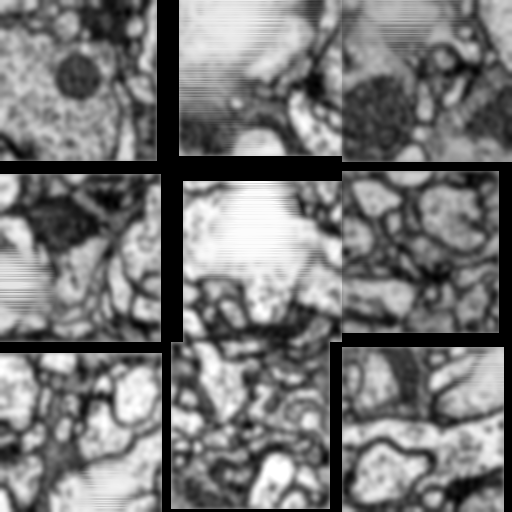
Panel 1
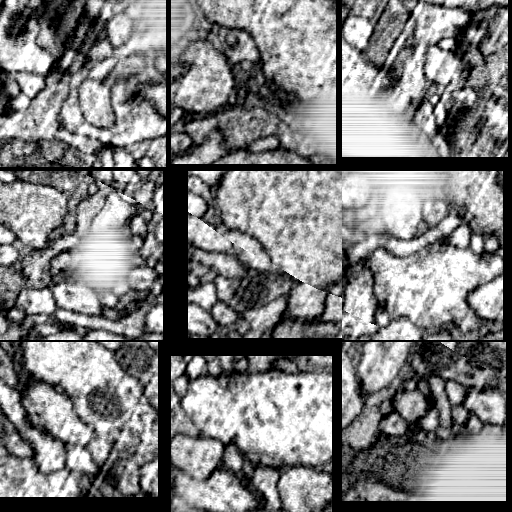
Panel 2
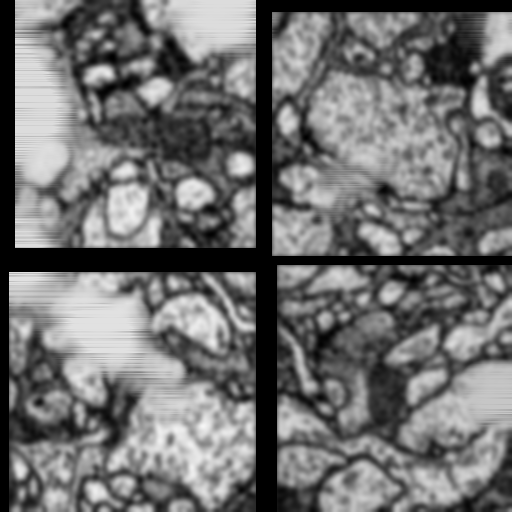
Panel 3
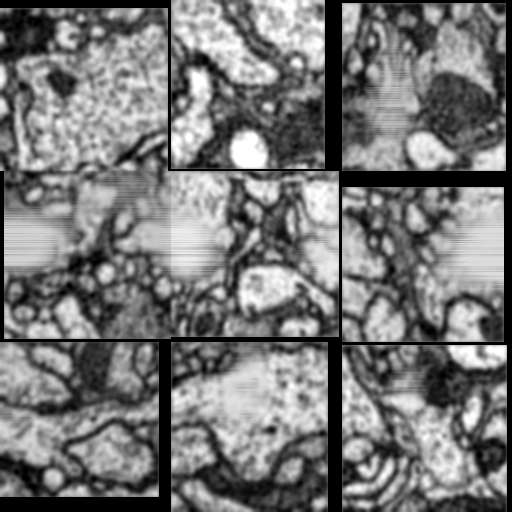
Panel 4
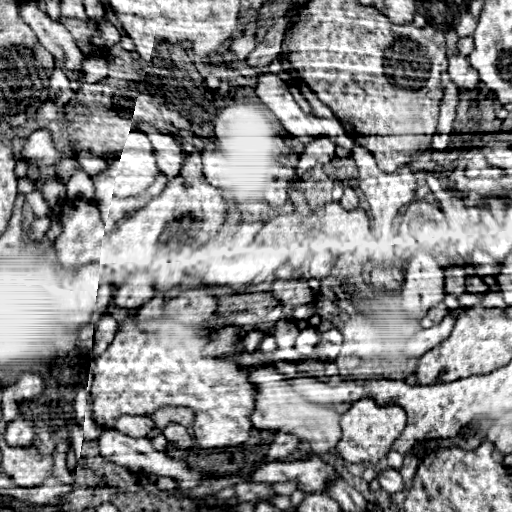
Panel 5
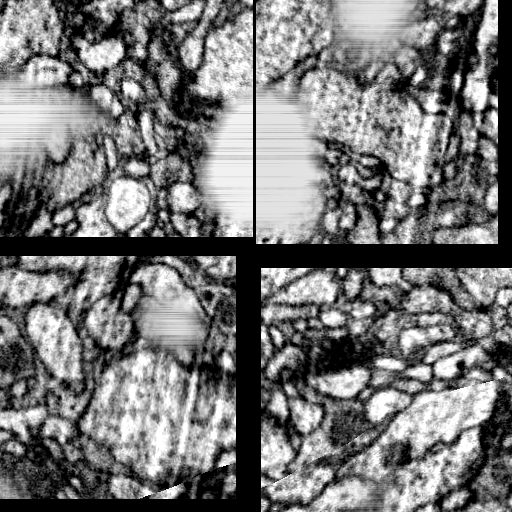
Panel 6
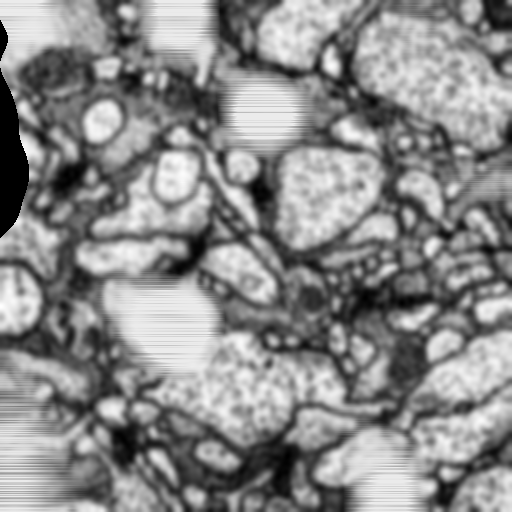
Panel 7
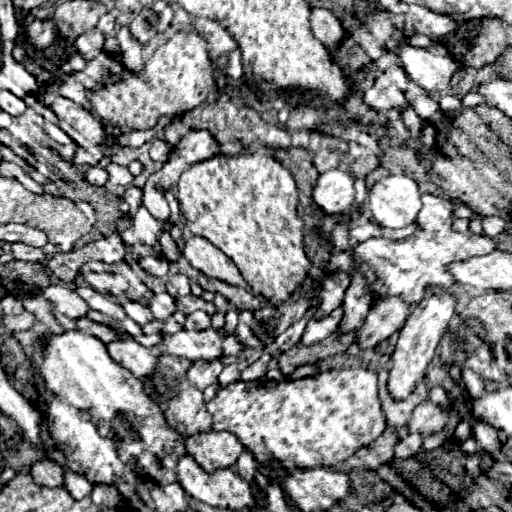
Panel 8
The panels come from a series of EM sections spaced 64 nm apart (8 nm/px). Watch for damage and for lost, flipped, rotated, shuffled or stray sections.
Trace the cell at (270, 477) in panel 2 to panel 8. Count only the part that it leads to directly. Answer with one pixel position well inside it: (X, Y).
(276, 504)

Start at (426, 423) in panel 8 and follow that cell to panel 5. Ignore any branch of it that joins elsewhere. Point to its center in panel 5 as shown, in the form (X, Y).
(136, 427)

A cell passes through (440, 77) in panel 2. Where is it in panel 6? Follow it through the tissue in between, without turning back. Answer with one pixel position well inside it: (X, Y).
(98, 58)

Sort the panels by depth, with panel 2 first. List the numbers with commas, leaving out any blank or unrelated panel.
2, 8, 6, 7, 3, 4, 1, 5

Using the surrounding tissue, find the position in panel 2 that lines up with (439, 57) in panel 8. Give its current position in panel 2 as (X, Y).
(451, 50)

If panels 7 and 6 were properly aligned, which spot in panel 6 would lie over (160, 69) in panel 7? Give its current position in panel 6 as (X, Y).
(111, 84)

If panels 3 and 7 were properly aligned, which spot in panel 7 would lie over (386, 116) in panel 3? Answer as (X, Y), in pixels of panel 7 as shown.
(441, 57)

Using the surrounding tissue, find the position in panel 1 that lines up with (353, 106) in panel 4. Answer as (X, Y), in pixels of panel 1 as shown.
(488, 105)

